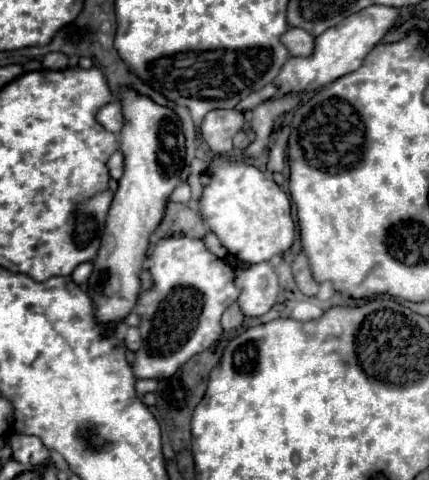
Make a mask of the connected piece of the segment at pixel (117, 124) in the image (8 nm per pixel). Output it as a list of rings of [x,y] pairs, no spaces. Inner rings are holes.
[[[112,101],[112,103],[104,105],[104,107],[98,111],[96,119],[98,119],[98,121],[100,121],[108,131],[112,131],[112,133],[120,133],[122,123],[124,123],[122,105],[120,105],[118,101]]]

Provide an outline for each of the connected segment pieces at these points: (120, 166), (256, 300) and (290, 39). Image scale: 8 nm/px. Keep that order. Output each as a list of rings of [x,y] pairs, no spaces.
[[[116,151],[110,161],[108,161],[108,169],[110,169],[110,177],[112,179],[120,179],[122,171],[124,171],[124,155],[120,151]]]
[[[256,263],[240,269],[236,275],[240,289],[238,305],[246,317],[260,317],[272,309],[278,297],[278,277],[270,263]]]
[[[290,27],[284,33],[284,37],[280,37],[280,41],[286,45],[290,55],[294,55],[294,57],[308,57],[314,51],[314,37],[310,33],[306,33],[304,29]]]

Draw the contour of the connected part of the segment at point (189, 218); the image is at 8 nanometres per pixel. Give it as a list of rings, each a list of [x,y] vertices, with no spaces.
[[[168,203],[166,215],[162,223],[156,229],[156,237],[172,237],[176,233],[182,233],[186,237],[200,237],[204,239],[208,229],[198,215],[198,211],[182,205],[182,203]]]

